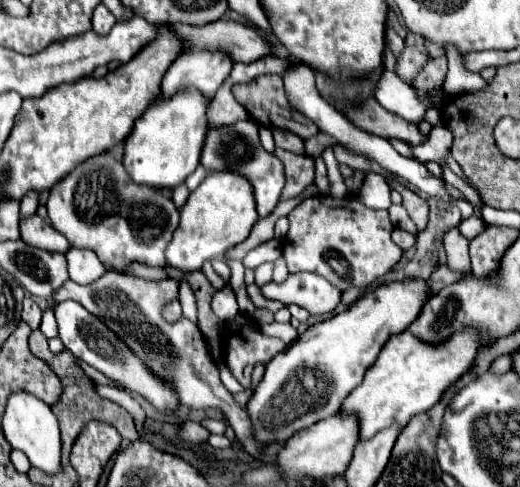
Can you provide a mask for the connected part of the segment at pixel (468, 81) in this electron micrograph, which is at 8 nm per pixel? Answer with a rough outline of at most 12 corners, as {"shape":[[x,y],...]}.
{"shape":[[447,48],[449,72],[443,90],[449,94],[479,92],[487,80],[461,68],[461,52]]}

